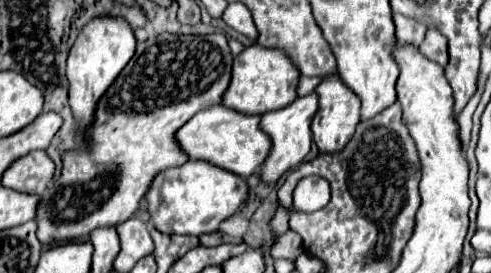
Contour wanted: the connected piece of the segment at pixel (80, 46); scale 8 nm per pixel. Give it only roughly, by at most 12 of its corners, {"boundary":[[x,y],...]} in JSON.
{"boundary":[[95,16],[69,60],[79,128],[135,54],[123,16]]}

